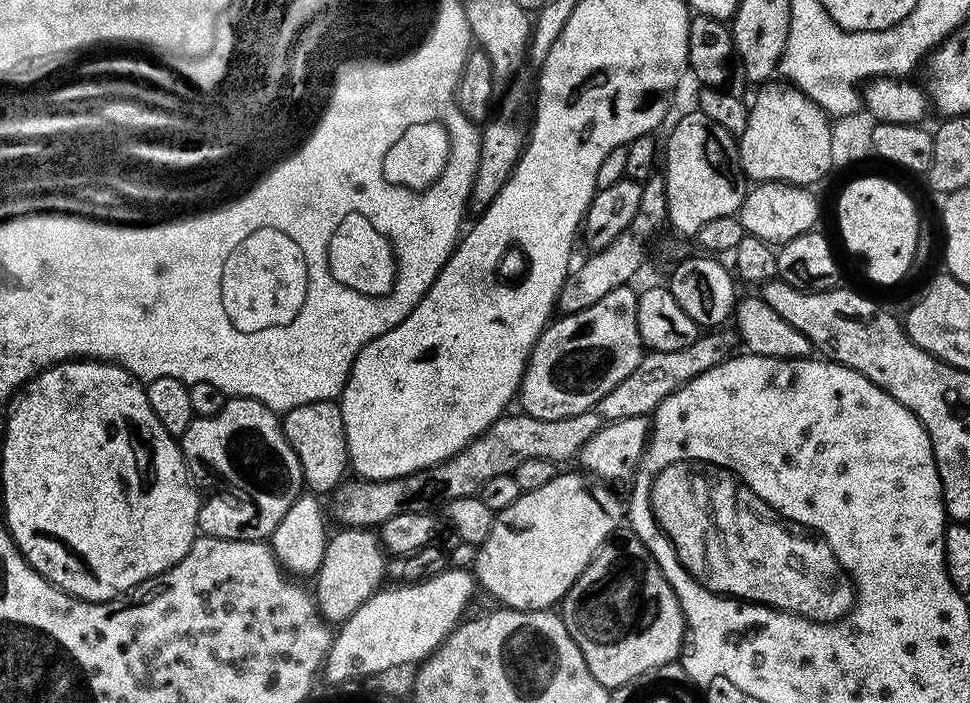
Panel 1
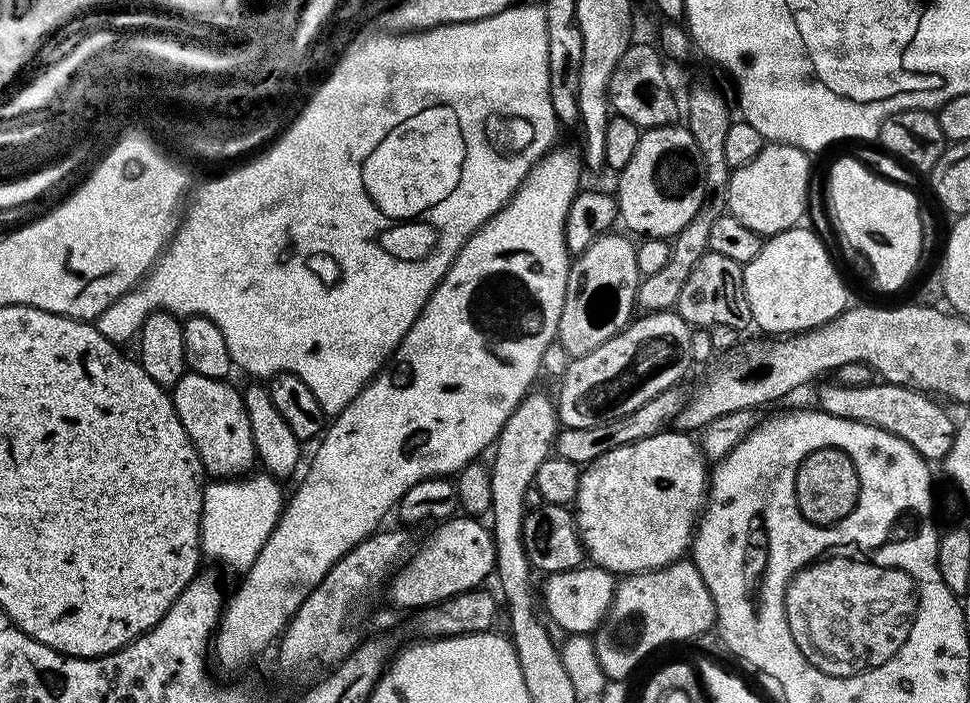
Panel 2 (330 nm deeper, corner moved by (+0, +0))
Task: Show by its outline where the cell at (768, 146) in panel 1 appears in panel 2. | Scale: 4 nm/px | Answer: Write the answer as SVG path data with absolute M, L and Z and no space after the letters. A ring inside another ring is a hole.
M765 143L754 162L731 169L727 215L738 218L746 230L754 230L761 238L797 227L808 204L808 160L809 153L793 144Z

